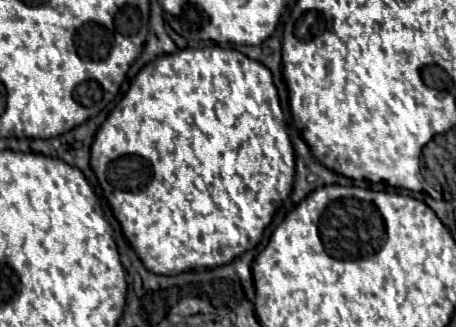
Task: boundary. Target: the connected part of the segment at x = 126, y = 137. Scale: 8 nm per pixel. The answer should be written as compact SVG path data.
M210 44L203 48L186 48L171 55L157 57L137 73L125 97L115 105L115 109L109 113L95 135L95 141L91 145L91 167L97 175L105 199L109 201L117 221L121 223L127 241L139 255L145 269L157 275L175 275L197 267L219 267L253 249L261 241L265 227L271 223L275 209L291 193L295 177L295 155L285 129L283 111L279 107L279 97L271 79L271 71L263 63L249 59L237 49L221 49L216 44Z

